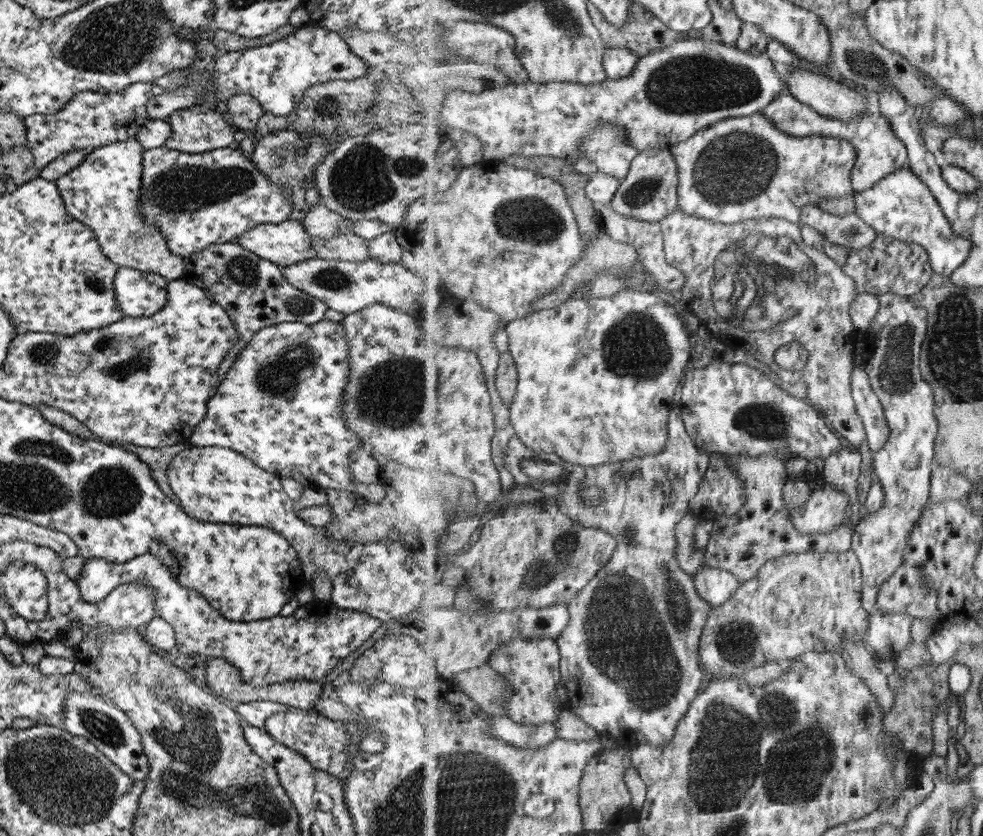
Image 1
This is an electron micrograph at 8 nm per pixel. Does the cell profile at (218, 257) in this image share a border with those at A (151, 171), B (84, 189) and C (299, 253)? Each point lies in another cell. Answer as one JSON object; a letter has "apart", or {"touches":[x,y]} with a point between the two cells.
{"A":{"touches":[208,245]},"B":{"touches":[183,267]},"C":{"touches":[253,253]}}

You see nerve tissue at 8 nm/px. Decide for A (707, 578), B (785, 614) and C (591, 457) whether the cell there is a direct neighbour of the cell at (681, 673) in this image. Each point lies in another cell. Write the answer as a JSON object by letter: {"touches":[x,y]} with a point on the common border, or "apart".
{"A":{"touches":[701,595]},"B":{"touches":[702,633]},"C":{"touches":[646,454]}}

